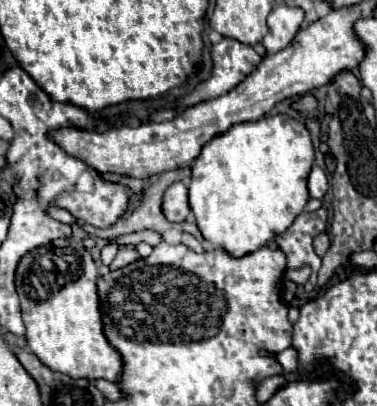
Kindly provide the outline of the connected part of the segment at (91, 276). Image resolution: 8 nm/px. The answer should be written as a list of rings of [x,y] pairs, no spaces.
[[[54,240],[46,246],[30,250],[20,260],[16,270],[16,292],[22,304],[22,320],[26,324],[28,348],[40,358],[40,362],[72,378],[108,380],[118,384],[122,380],[124,362],[120,352],[108,342],[104,334],[96,282],[98,282],[98,268],[90,252],[82,246],[82,242],[72,242],[72,240]]]

